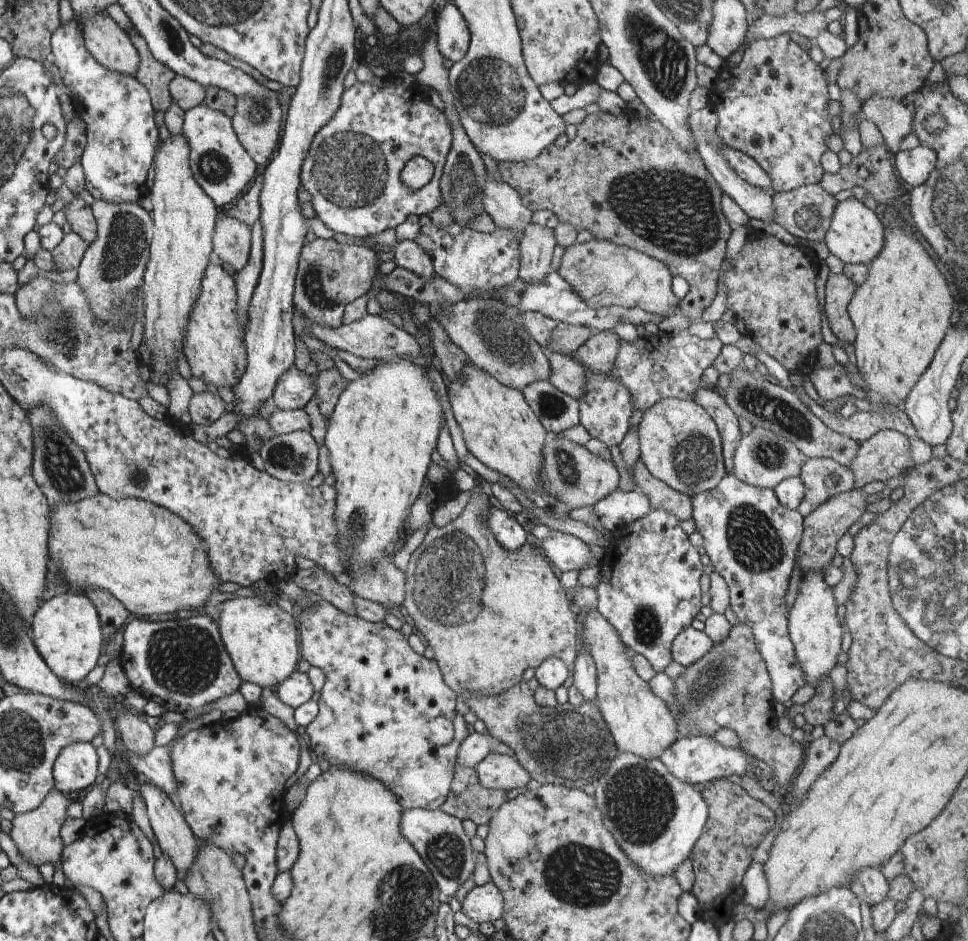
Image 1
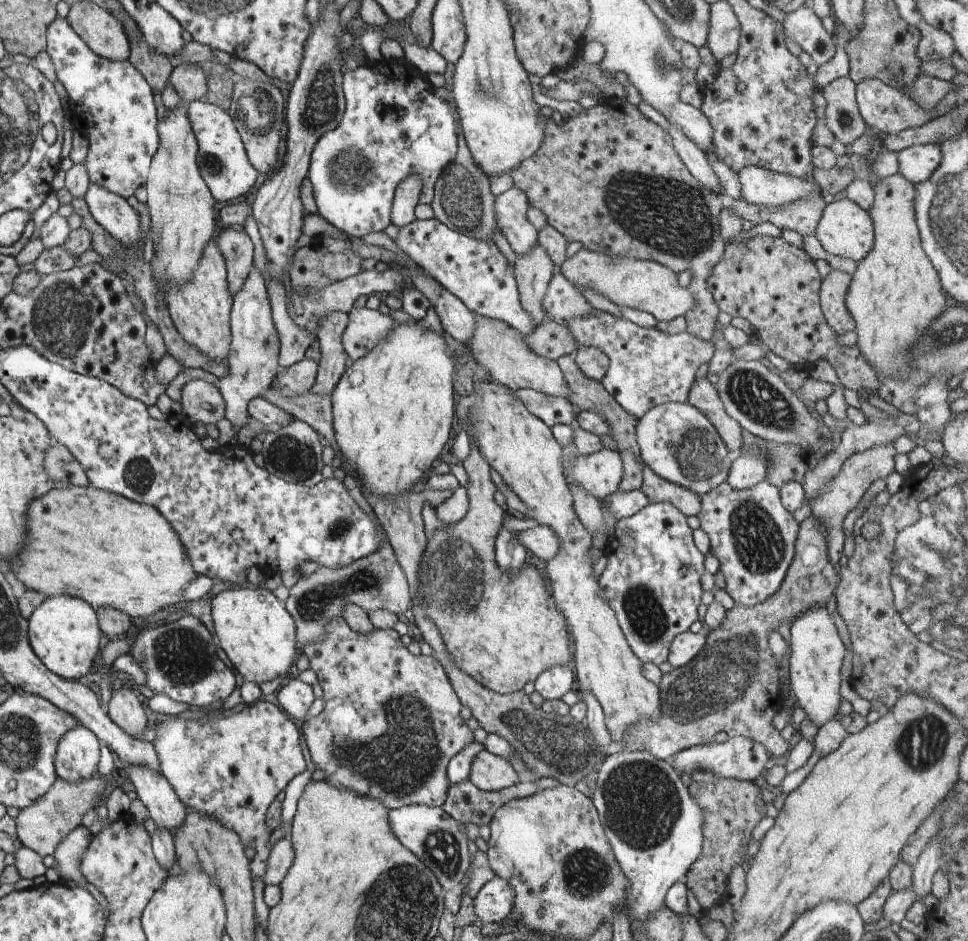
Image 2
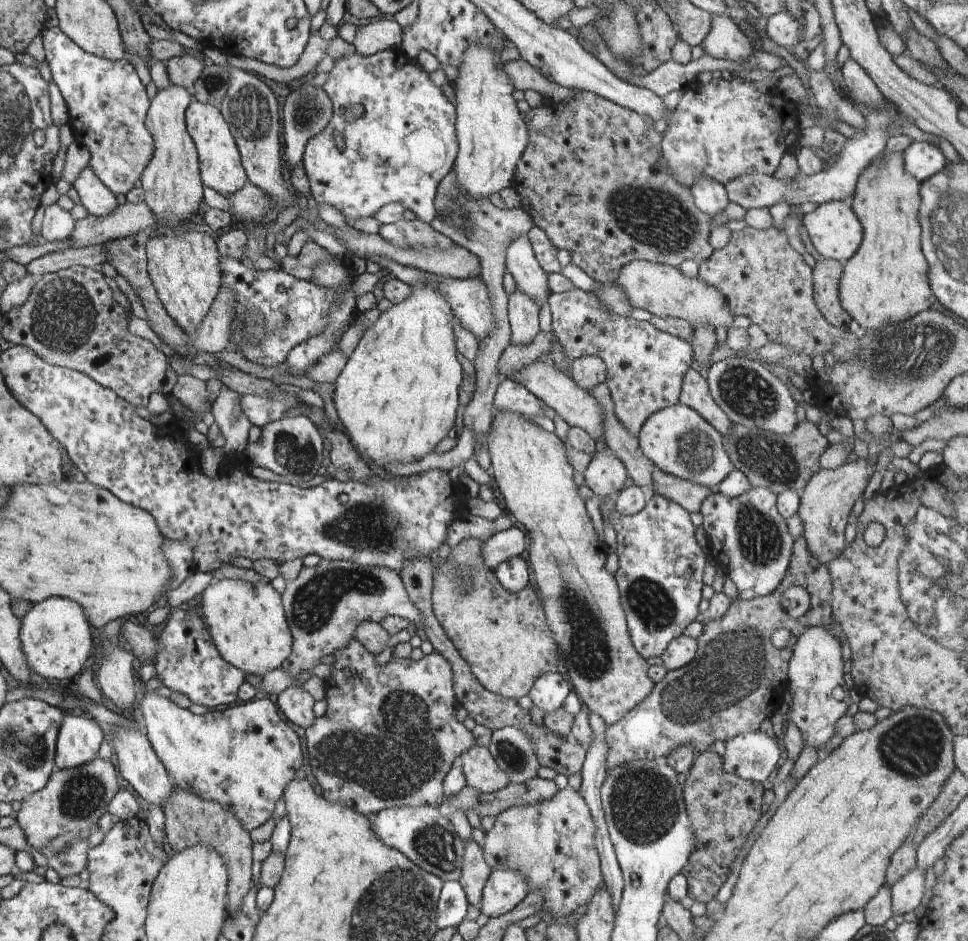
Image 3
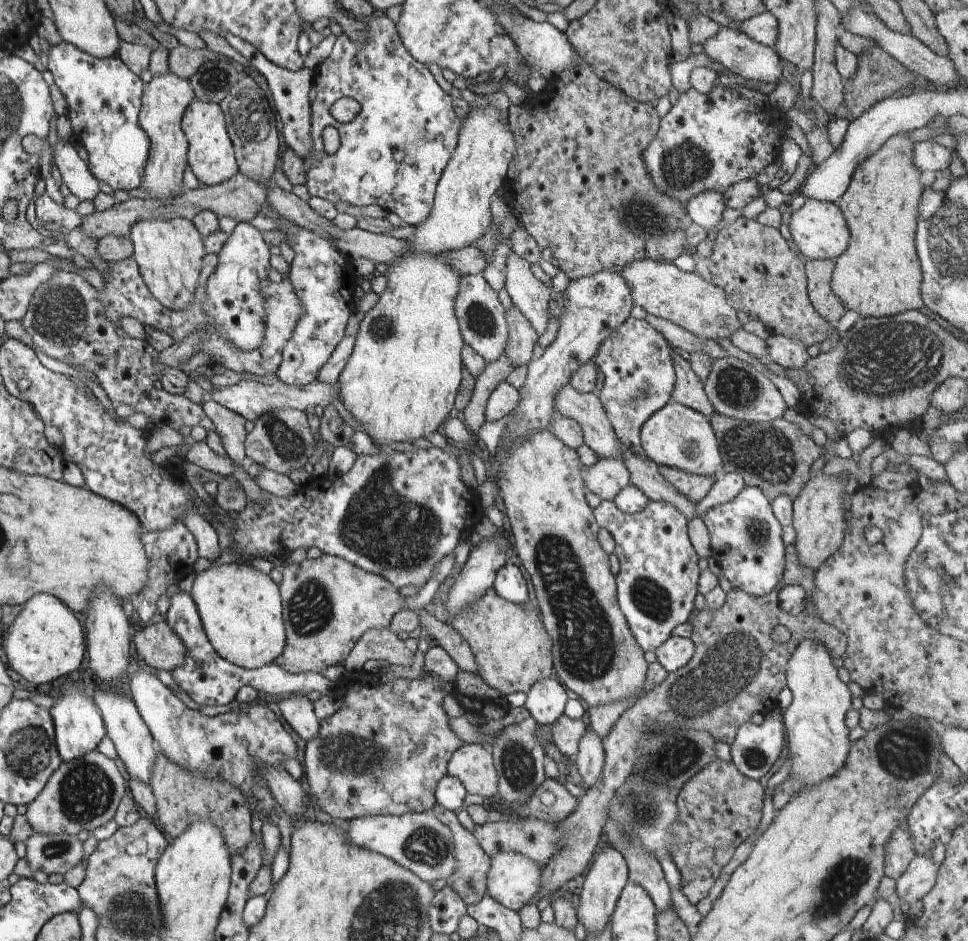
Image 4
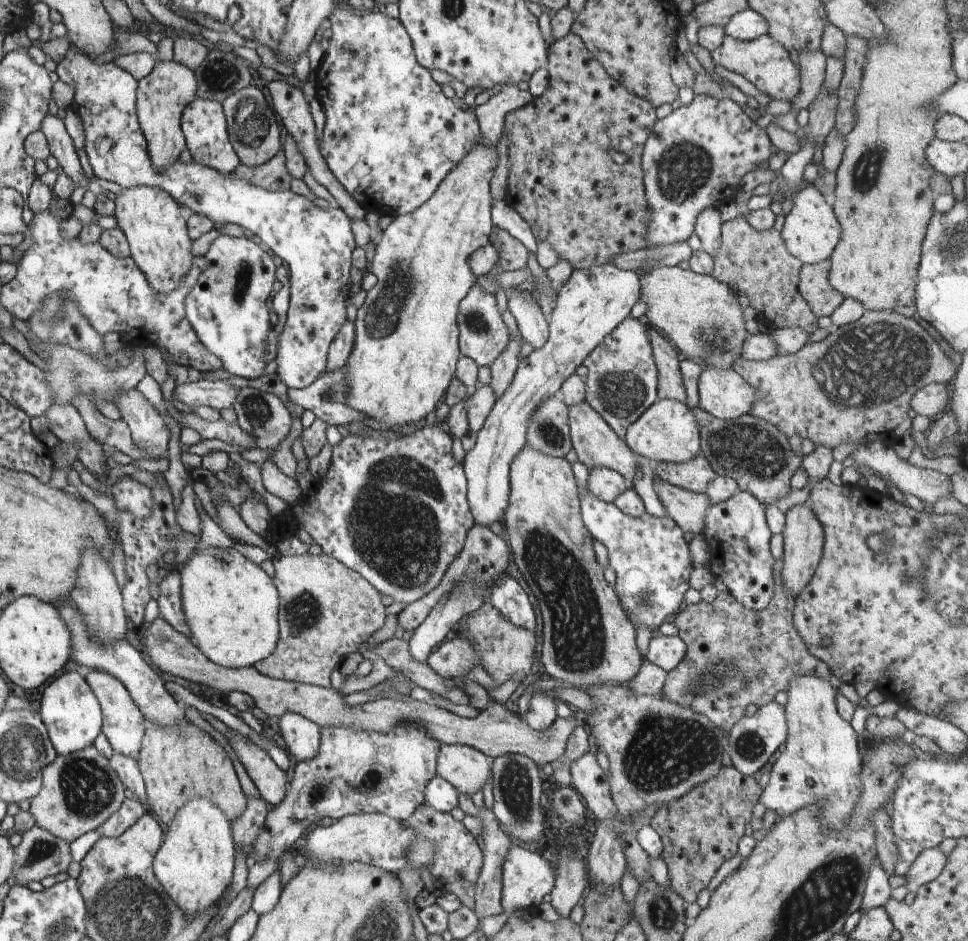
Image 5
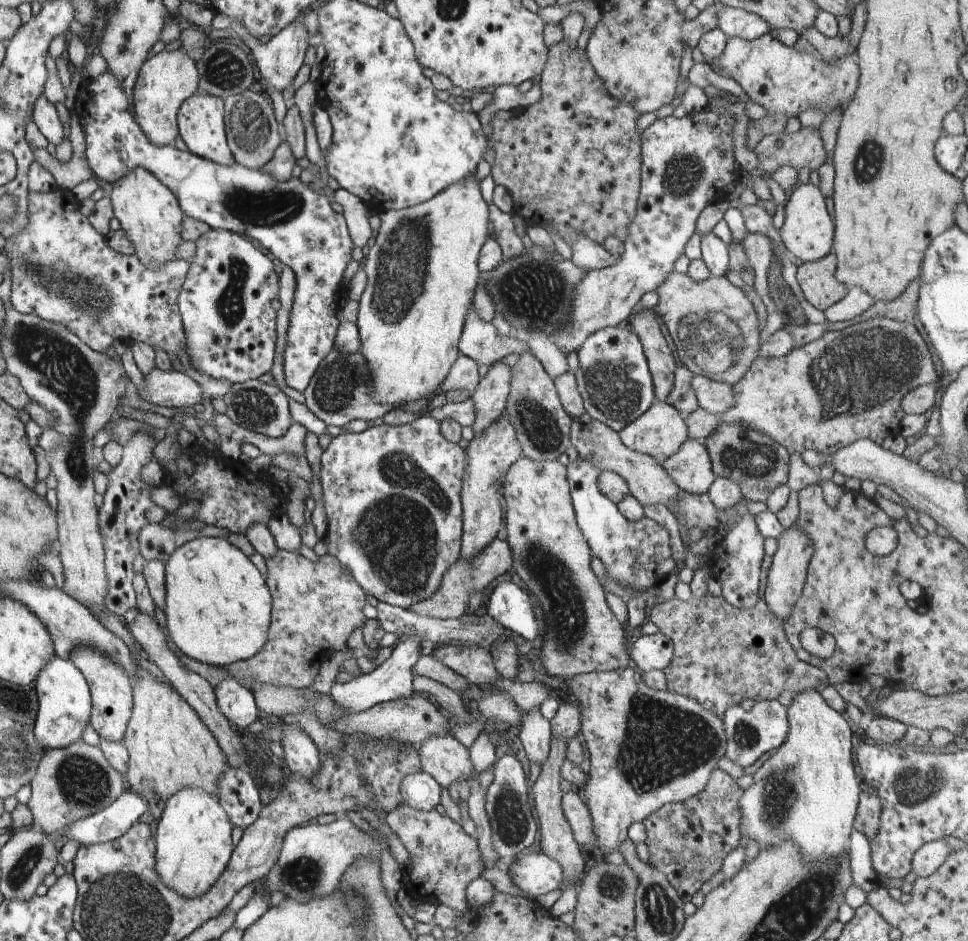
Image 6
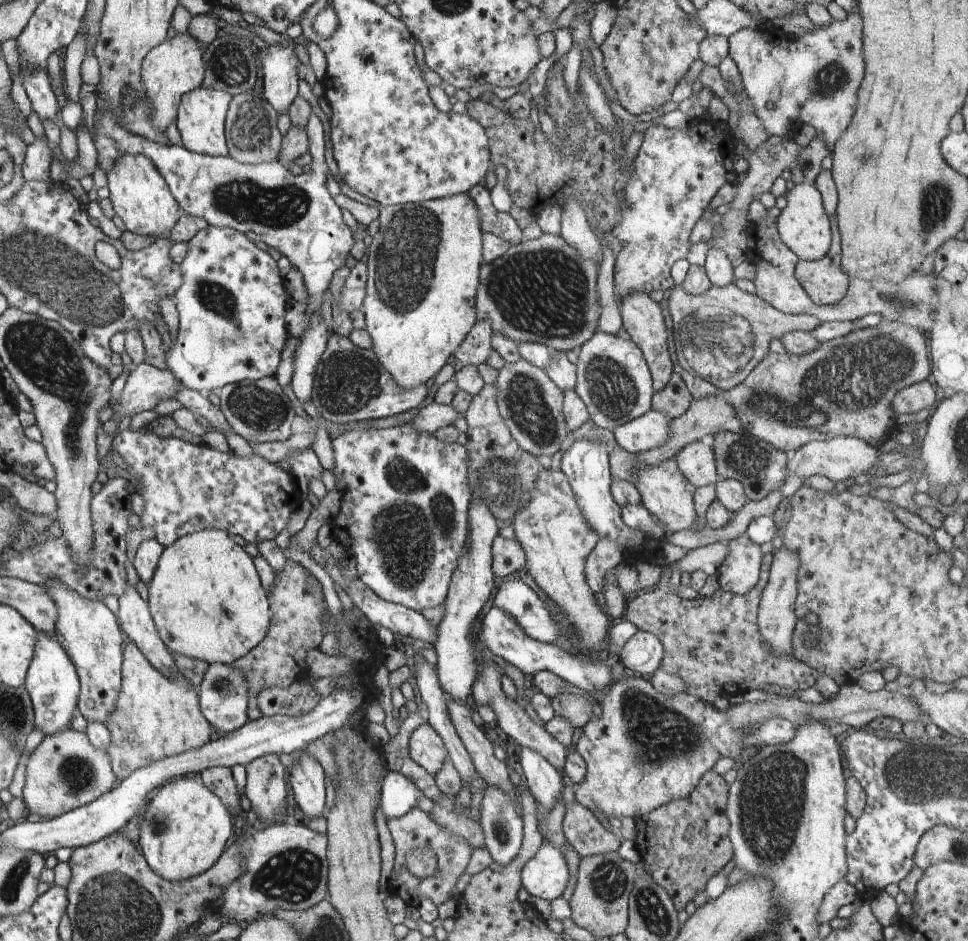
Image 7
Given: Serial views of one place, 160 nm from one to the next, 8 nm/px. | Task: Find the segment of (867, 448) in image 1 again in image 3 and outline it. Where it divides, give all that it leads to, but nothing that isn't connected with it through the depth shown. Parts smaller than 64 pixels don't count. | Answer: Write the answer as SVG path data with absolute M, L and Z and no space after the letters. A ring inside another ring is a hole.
M869 456L858 457L857 460L844 463L835 469L821 468L806 483L797 512L804 524L803 537L809 551L821 563L828 565L845 549L847 543L844 539L844 529L848 523L848 516L856 500L863 496L873 472L874 467L870 465Z

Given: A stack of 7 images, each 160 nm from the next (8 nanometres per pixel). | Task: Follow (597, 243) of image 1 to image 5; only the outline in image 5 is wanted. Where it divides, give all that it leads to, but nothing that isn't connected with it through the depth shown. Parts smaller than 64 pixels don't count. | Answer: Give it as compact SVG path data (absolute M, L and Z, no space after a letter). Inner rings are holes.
M680 266L655 267L639 276L639 300L647 306L644 320L654 328L661 328L676 344L677 350L712 368L728 368L737 364L737 353L749 333L744 314L738 303L738 294L712 275L696 274Z

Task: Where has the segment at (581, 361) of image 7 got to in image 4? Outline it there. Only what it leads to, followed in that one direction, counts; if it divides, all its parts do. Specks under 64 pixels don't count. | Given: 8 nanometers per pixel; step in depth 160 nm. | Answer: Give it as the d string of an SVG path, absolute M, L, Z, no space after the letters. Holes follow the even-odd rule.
M628 317L608 338L594 358L604 374L604 388L599 392L609 421L622 445L644 455L640 438L643 424L672 400L676 375L671 344L646 319Z

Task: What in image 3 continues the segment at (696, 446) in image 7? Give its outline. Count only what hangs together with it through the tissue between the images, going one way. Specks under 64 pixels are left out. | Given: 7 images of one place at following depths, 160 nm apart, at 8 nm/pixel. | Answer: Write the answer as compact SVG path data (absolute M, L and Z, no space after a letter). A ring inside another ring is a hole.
M656 467L651 474L656 495L662 495L691 512L700 512L705 498L714 490L664 472Z

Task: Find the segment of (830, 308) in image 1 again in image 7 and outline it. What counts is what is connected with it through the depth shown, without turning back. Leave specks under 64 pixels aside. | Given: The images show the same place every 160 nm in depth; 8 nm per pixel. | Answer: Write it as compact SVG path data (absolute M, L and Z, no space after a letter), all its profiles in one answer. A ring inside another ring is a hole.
M836 213L829 216L831 241L829 251L818 260L799 259L795 277L802 288L817 305L831 305L846 296L850 276L843 271L841 259L841 236Z

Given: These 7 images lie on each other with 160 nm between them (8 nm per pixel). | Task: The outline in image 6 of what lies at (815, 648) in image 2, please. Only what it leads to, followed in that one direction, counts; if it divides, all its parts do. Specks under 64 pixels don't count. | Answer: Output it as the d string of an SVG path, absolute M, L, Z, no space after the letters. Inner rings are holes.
M804 690L795 694L794 701L787 708L787 718L789 732L786 741L752 774L754 783L743 790L738 800L739 831L743 832L748 840L755 840L760 849L776 846L782 840L792 840L796 848L800 848L804 862L838 858L847 853L861 792L860 778L852 763L852 738L855 728L847 716L830 708L816 690Z

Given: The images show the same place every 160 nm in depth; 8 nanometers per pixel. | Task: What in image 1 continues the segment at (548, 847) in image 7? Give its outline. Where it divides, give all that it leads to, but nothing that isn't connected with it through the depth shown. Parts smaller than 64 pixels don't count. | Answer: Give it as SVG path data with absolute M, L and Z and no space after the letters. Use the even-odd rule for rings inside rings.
M492 882L476 885L461 903L461 911L474 922L494 922L501 918L504 899L500 889Z

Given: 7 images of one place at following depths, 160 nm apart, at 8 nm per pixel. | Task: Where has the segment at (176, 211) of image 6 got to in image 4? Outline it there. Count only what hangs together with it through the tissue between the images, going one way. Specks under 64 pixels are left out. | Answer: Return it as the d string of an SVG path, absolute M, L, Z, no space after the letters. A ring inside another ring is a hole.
M176 217L172 220L140 221L131 228L129 236L133 244L133 258L139 264L148 288L164 306L173 311L181 311L192 304L194 292L198 286L198 276L202 270L202 258L208 254L208 244L204 244L204 236L196 225L188 219Z

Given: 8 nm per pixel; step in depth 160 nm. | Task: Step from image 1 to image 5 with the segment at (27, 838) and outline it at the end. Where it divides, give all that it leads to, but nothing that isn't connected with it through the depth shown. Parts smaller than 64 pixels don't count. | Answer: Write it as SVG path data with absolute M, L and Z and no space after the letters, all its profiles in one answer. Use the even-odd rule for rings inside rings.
M94 745L71 755L59 755L54 763L43 772L42 790L30 802L29 814L35 820L35 826L46 829L50 834L71 843L82 834L97 830L111 818L122 806L126 798L124 784L118 773L112 768L111 760L105 757Z

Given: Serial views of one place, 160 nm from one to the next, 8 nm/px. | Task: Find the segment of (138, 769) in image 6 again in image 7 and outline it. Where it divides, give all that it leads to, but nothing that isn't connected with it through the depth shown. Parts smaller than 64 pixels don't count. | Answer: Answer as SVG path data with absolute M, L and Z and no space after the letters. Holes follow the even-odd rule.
M126 640L123 651L123 686L118 707L106 726L112 737L107 753L111 758L115 755L122 761L118 768L124 768L124 774L132 774L165 758L199 749L217 736L184 675L176 672L168 677L161 673L130 640Z

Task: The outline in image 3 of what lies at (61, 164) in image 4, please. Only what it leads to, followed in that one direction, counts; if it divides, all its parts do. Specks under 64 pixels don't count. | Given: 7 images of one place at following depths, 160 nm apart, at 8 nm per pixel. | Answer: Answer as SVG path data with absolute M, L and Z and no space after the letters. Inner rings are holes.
M89 166L82 170L72 186L77 190L81 204L86 208L88 215L105 217L118 208L116 196Z

